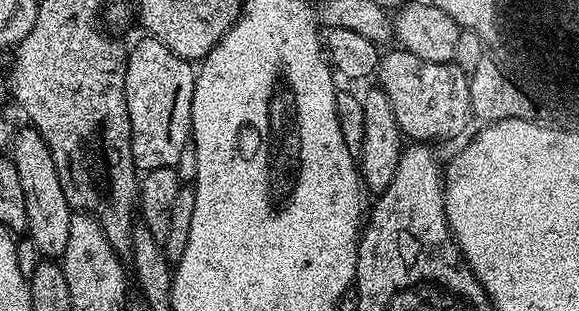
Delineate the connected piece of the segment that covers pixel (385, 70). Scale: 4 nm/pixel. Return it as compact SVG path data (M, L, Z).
M393 49L393 53L385 52L380 58L378 85L390 99L390 107L394 107L401 134L412 143L437 143L466 132L468 124L474 121L469 74L451 61L430 63L405 49Z

